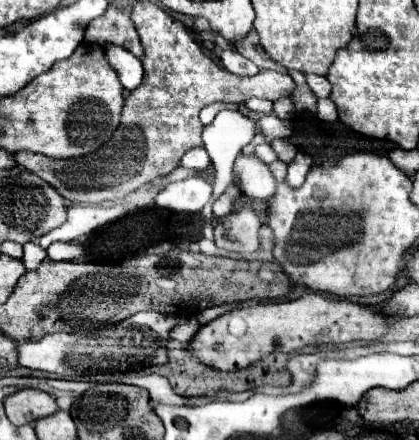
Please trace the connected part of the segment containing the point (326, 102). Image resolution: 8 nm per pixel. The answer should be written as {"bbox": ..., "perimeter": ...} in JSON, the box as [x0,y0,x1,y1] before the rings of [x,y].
{"bbox":[316,98,338,122],"perimeter":[[[330,98],[318,100],[318,114],[316,114],[322,122],[336,122],[338,120],[338,110],[336,104]]]}

